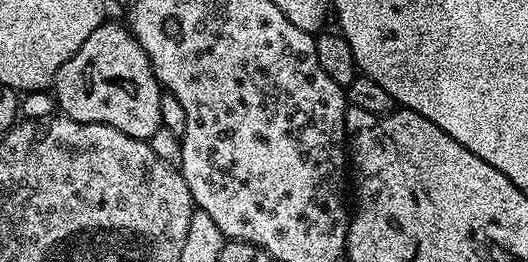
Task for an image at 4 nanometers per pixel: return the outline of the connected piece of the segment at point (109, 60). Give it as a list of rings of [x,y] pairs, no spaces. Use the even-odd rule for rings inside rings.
[[[102,22],[88,41],[60,65],[52,84],[57,110],[72,121],[103,123],[128,133],[128,137],[149,140],[162,127],[160,101],[164,88],[154,76],[148,53],[139,45],[125,22]]]

